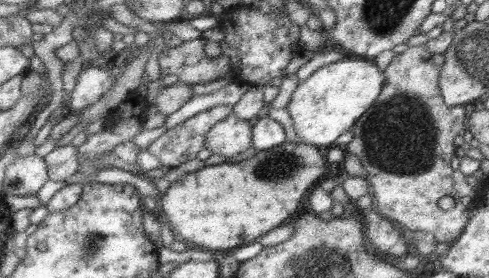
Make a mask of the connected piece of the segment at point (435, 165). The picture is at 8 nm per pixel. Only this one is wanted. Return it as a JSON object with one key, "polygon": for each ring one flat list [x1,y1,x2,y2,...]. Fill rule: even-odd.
{"polygon":[[410,45,408,49,405,49,403,53,399,55,394,55,391,59,391,63,385,67,385,70,382,72,384,75,384,82,381,86,381,91,379,95,375,98,375,101,371,104,371,107,367,111,363,112,361,117,357,118,357,121,353,124,351,129,352,139,343,147,347,153,352,153,356,155,360,161,361,167,363,168,364,178,369,182,370,194,372,195,372,207,377,212,380,213,383,217,387,218,391,222,396,222,397,227,400,228,403,232,414,232,414,231,424,231,433,235,435,241,441,243,451,243,455,241,456,236,461,233,469,215,467,215,467,207,464,207,459,202,459,197,455,189,453,188,453,181,451,179,452,169,449,166,449,161,453,155,455,155,456,146,453,145,453,139,459,135,459,131,465,129,465,109,462,105,451,105,448,106,442,98,439,86,439,67,431,63,431,54,428,53,428,50,424,47,425,45],[443,195,449,195,453,198,455,206,448,211,442,211,438,206,437,202]]}

